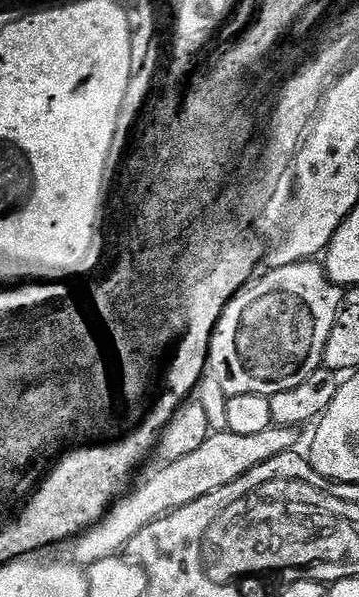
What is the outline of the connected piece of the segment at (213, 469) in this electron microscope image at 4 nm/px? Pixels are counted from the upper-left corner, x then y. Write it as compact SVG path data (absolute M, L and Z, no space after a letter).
M274 424L254 436L237 436L229 429L208 434L205 444L201 444L197 452L189 452L189 456L181 456L181 460L162 463L158 467L160 470L148 476L147 482L139 487L136 485L118 499L107 515L74 543L74 561L86 568L97 560L116 557L126 551L129 540L133 540L141 528L153 524L153 520L163 518L177 508L185 508L185 504L193 504L193 500L201 500L201 496L209 496L209 492L225 488L225 484L233 484L233 480L245 476L245 472L253 472L257 464L265 464L265 460L273 460L282 454L290 455L294 451L291 449L299 442L299 434L296 427Z

